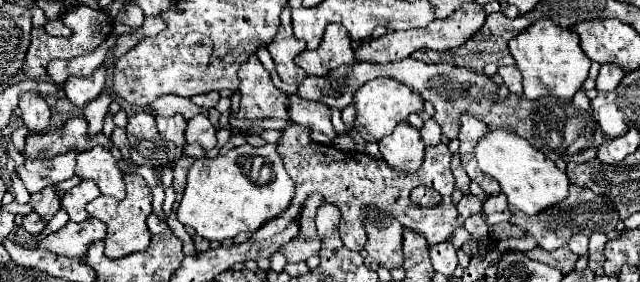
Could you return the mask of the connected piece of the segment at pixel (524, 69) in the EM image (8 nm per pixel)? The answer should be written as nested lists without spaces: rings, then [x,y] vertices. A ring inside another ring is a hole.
[[[539,19],[531,23],[523,33],[509,41],[509,51],[523,75],[523,95],[531,101],[545,95],[571,99],[581,89],[591,67],[589,57],[579,45],[577,33],[559,27],[551,19]]]

